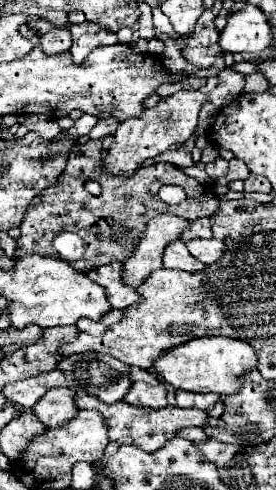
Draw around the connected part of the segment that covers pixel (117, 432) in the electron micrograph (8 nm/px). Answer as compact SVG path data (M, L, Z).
M81 389L75 393L75 405L79 405L79 409L95 409L103 415L105 425L109 429L109 441L119 443L119 445L135 445L141 447L143 451L157 451L161 449L173 435L177 429L183 427L205 427L205 425L213 425L219 427L223 425L221 419L213 419L209 413L201 411L201 409L181 409L181 407L163 407L163 409L139 409L133 407L125 401L117 401L113 405L107 405L87 393L83 393Z

